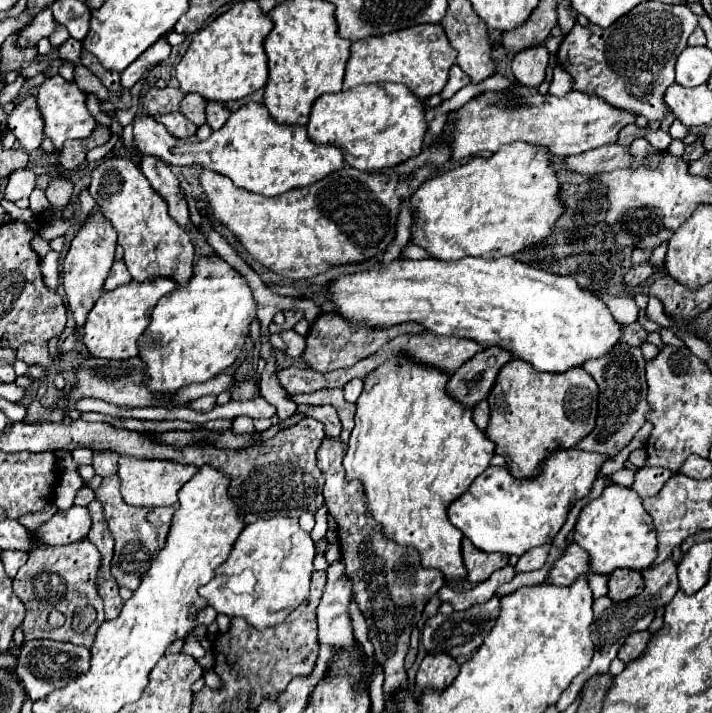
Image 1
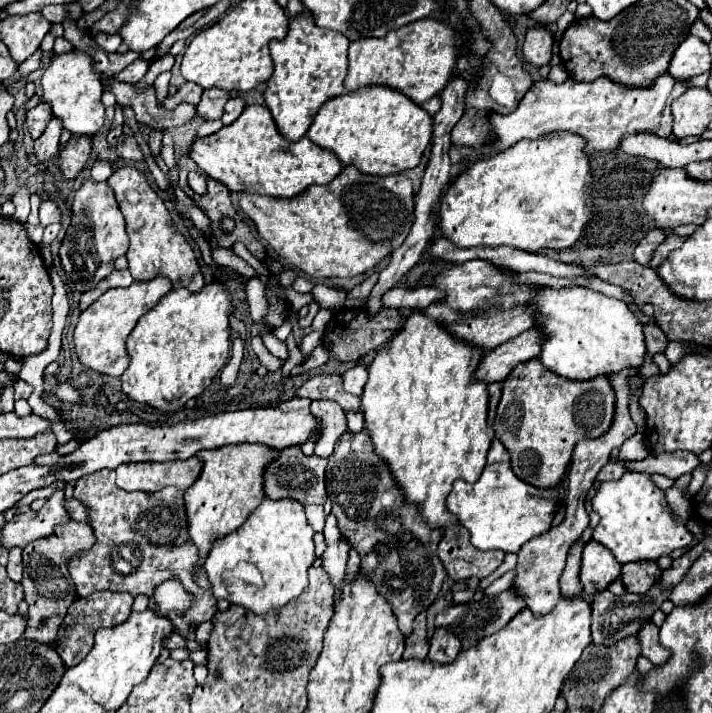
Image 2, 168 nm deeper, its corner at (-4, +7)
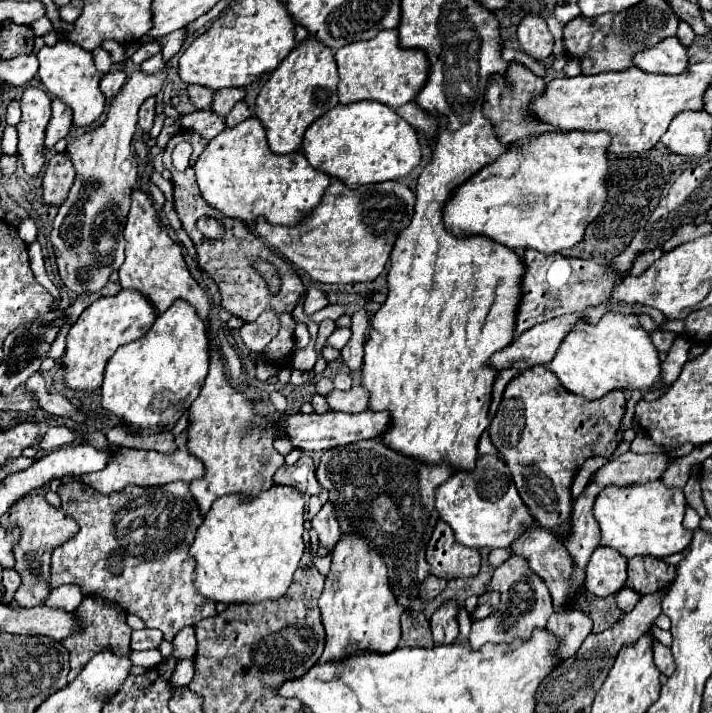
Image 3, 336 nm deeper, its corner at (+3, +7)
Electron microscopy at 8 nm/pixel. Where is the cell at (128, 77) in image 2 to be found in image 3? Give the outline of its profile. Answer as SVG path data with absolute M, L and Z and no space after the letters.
M107 72L107 74L101 78L101 92L103 92L103 96L105 96L105 98L115 96L115 94L121 90L121 86L125 84L125 80L127 80L125 72Z

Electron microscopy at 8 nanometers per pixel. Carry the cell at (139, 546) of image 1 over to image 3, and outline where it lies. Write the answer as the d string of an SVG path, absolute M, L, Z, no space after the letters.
M75 478L61 484L57 494L61 498L61 508L79 524L79 530L51 554L51 590L61 584L77 584L85 596L101 596L121 604L125 612L137 614L149 628L161 630L169 642L181 628L193 626L195 622L215 614L215 602L201 596L195 588L195 564L189 556L189 546L203 518L193 494L189 492L189 482L171 482L165 486L127 486L121 492L105 496Z

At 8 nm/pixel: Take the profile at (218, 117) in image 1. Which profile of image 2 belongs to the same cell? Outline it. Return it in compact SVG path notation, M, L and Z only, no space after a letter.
M230 98L228 100L228 104L226 104L226 110L224 110L224 116L220 118L222 120L222 124L226 126L226 124L230 124L230 122L234 122L240 114L242 114L242 110L244 110L244 100L242 98Z

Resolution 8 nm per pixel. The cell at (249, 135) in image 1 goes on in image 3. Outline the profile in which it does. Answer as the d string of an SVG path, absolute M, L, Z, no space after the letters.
M249 118L237 124L235 128L225 128L219 136L215 136L199 156L195 164L195 174L203 200L223 216L237 218L245 224L253 224L257 218L265 218L269 224L279 224L279 226L299 224L305 218L305 214L309 214L311 208L315 208L321 202L327 186L331 184L331 178L323 172L313 170L313 166L305 160L301 152L293 152L285 156L273 154L267 146L265 130L257 118Z

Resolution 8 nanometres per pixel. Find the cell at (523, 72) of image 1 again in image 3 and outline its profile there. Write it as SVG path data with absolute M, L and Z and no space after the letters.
M525 16L517 28L519 42L523 50L535 58L545 60L553 52L553 36L547 28L547 22L541 16Z

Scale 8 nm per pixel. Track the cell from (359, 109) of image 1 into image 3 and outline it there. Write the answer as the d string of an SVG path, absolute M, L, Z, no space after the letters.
M361 102L361 104L349 104L349 106L335 106L321 118L317 118L303 136L303 154L309 160L309 164L321 172L325 172L331 178L341 180L347 188L359 188L363 184L377 184L385 180L399 180L407 176L419 162L421 162L421 150L415 136L415 130L397 116L395 110L391 110L385 104L373 104L373 102Z

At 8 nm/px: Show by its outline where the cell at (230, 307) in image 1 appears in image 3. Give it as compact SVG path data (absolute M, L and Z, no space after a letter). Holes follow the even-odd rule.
M177 300L165 314L157 316L151 330L133 344L121 346L105 368L101 386L103 410L119 416L127 426L141 434L169 432L177 420L189 410L191 402L199 396L209 368L209 338L205 324L199 320L195 308L185 300ZM169 390L175 394L175 404L155 414L151 402L155 394Z

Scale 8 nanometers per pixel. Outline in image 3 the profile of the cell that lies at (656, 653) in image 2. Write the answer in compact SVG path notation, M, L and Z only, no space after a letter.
M655 642L653 644L653 650L655 650L655 664L657 668L665 674L665 676L671 676L675 672L675 662L673 662L673 654L667 646L663 646L661 642Z

